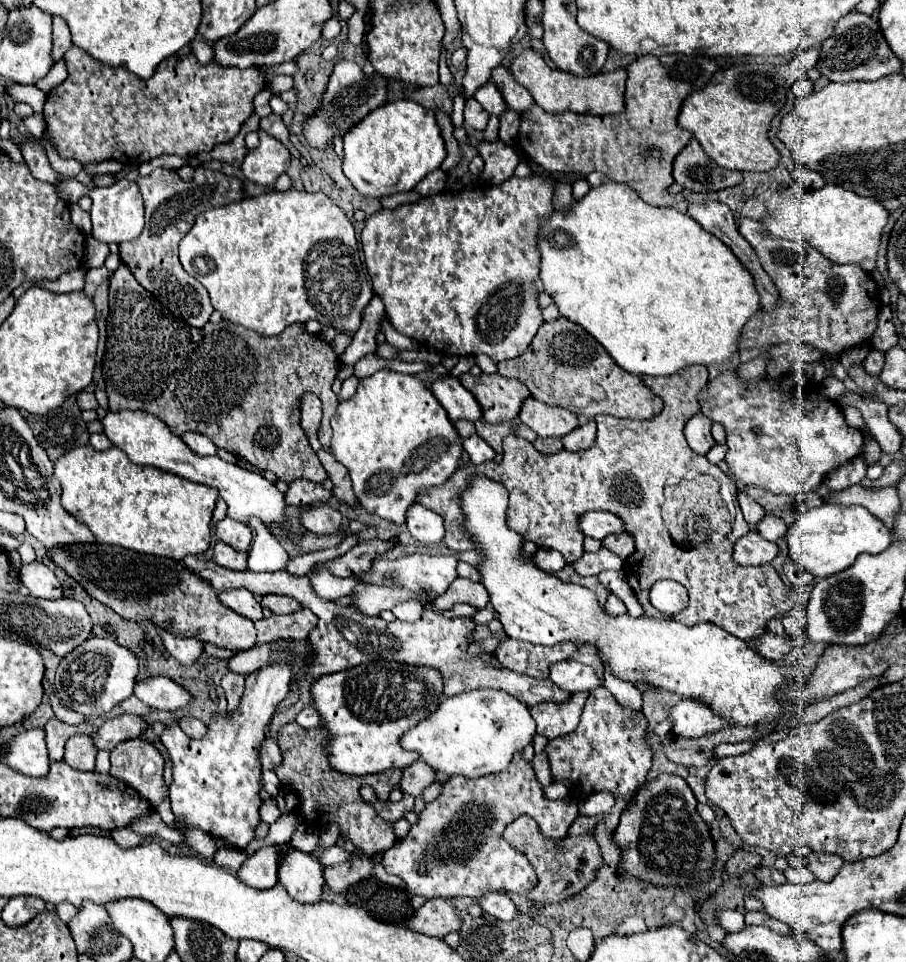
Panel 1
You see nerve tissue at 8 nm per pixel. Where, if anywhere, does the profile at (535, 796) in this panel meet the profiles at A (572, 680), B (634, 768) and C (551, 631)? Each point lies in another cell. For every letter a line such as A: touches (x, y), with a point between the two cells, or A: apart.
A: apart
B: touches (572, 800)
C: apart

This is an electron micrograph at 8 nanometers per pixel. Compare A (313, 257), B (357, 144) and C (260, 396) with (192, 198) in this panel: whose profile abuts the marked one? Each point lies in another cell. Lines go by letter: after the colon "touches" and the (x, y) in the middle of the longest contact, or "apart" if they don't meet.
A: touches (186, 234)
B: apart
C: touches (161, 302)

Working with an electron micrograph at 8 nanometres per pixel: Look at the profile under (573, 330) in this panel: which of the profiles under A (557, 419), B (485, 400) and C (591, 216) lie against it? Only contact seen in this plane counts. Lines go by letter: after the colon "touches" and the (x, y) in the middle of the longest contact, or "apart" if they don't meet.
A: touches (554, 406)
B: touches (517, 380)
C: touches (602, 345)

